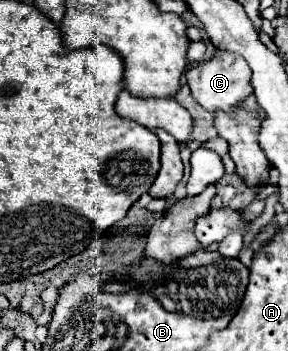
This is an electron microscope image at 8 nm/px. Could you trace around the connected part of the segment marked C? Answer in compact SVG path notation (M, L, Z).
M217 51L213 59L191 67L187 71L187 83L193 99L211 113L233 113L239 107L239 103L253 93L253 89L249 87L249 65L245 63L245 59L241 59L241 55L233 55L227 51Z

